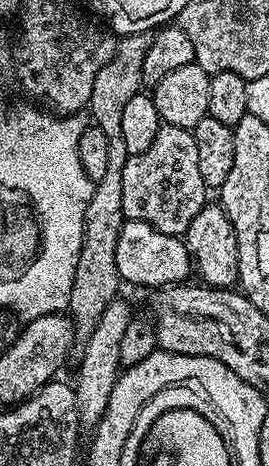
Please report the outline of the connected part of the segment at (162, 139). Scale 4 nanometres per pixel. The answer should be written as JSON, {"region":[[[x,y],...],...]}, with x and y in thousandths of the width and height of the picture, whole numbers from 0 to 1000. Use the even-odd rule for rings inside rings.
{"region":[[[602,268],[546,326],[480,333],[457,352],[457,455],[468,470],[532,474],[599,500],[673,506],[770,438],[770,401],[740,369],[725,292],[695,275]]]}

